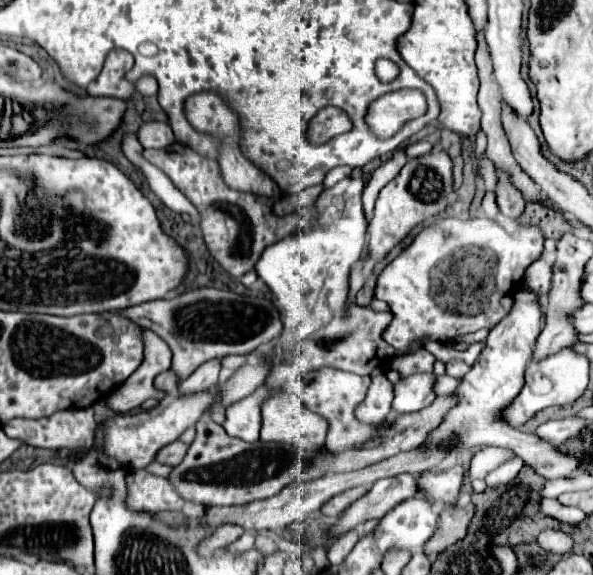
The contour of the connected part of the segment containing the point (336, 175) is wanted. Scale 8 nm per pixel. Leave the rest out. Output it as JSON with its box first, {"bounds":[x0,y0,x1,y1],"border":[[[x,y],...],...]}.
{"bounds":[324,166,352,188],"border":[[[340,166],[340,168],[334,168],[334,170],[330,170],[330,172],[326,174],[326,178],[324,178],[324,188],[330,188],[330,186],[334,186],[334,184],[336,184],[336,182],[340,182],[342,178],[350,176],[350,172],[352,172],[352,168],[348,168],[348,166]]]}

